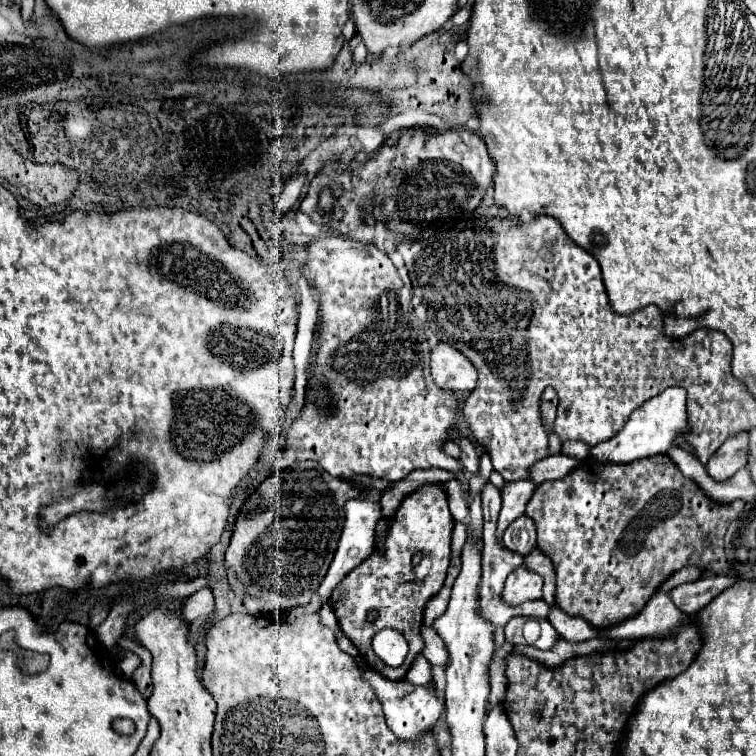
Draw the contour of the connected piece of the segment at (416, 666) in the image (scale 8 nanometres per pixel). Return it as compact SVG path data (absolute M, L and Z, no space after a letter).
M417 655L417 659L413 661L411 669L407 671L407 681L415 683L415 685L427 685L431 683L431 665L427 663L427 659L423 655Z

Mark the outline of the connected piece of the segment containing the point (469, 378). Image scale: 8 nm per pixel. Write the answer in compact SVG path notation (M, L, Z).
M447 343L431 349L431 377L441 389L471 391L477 385L473 363Z

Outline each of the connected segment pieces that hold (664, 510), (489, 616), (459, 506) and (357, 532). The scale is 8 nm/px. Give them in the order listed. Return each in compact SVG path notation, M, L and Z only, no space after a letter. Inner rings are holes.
M655 455L655 457L645 457L645 459L637 459L631 463L603 463L597 461L593 457L585 457L577 469L573 469L569 475L565 475L563 479L557 481L545 481L541 485L537 485L531 501L527 503L527 511L525 515L531 517L535 521L537 527L537 549L541 553L545 553L555 567L557 573L557 591L555 591L555 603L557 607L561 607L567 615L575 615L575 617L583 617L585 621L589 621L595 627L611 627L617 625L633 615L637 615L645 603L651 599L651 595L655 593L655 589L675 571L679 571L681 567L699 567L703 571L707 571L709 575L725 575L725 577L737 577L737 573L731 569L731 565L725 559L723 553L723 535L729 527L731 521L735 521L741 513L743 513L745 503L743 501L733 501L731 505L719 505L713 499L709 499L695 481L687 479L677 465L671 461L669 455Z
M487 483L481 491L481 503L483 503L483 575L481 575L481 583L479 583L479 609L477 613L489 621L495 629L499 627L505 627L509 623L509 619L517 617L517 615L529 615L529 617L545 617L549 615L551 611L551 605L547 605L543 599L537 599L537 601L527 601L523 605L517 605L517 607L509 607L501 601L501 591L503 591L503 583L505 583L505 577L509 575L509 571L521 567L523 563L523 555L517 555L513 551L507 551L499 545L497 541L497 517L499 517L499 511L501 511L501 491Z
M451 479L447 483L443 483L443 489L447 489L447 495L449 495L449 509L451 509L451 515L455 521L463 521L469 513L469 501L471 501L471 495L469 495L469 487L457 479Z
M349 499L345 503L345 525L343 525L343 531L341 531L341 539L339 539L339 545L337 545L337 551L335 551L335 559L319 587L319 595L329 599L331 595L331 589L337 585L337 581L341 581L341 577L345 573L349 573L349 569L355 569L373 549L373 543L375 543L375 525L381 517L381 505L379 503L371 503L371 501L359 501L359 499Z

